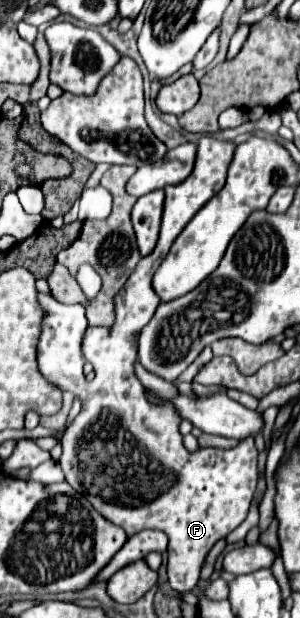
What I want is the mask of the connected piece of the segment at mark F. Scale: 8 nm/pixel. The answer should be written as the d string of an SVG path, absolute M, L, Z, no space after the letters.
M202 136L198 142L196 162L192 174L176 186L166 186L166 200L164 200L164 214L162 214L162 228L160 238L154 248L154 252L146 258L142 258L136 266L136 270L130 274L126 286L116 296L116 322L114 326L89 326L84 336L82 352L88 362L92 362L96 378L86 384L84 392L76 392L76 396L82 402L80 414L74 418L74 422L68 426L68 430L62 436L62 458L60 466L66 474L66 482L84 494L90 504L112 524L122 526L128 536L154 528L162 530L168 536L168 582L176 592L188 592L198 584L200 568L204 564L206 554L210 548L224 536L228 536L236 526L242 524L246 518L246 512L250 508L250 502L256 492L256 462L258 462L258 450L254 446L254 438L246 438L246 442L240 442L236 448L222 450L222 448L200 448L196 452L188 452L182 444L180 434L180 422L178 412L174 406L170 406L168 400L162 400L162 406L154 406L146 398L146 388L134 374L134 360L136 360L136 340L134 334L150 322L154 316L154 310L160 304L158 294L152 288L152 276L166 258L172 242L178 238L178 234L184 230L184 226L194 218L194 214L214 196L222 190L226 182L226 170L234 156L236 144L218 140L214 136Z

